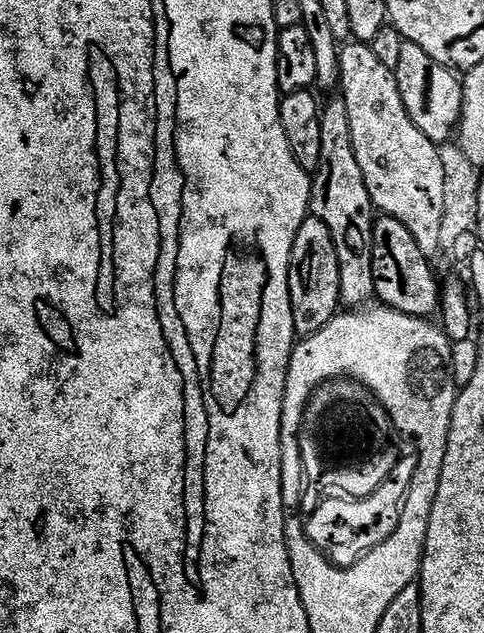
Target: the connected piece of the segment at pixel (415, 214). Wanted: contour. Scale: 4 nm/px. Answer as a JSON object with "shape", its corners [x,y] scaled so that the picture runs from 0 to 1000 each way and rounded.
{"shape":[[[711,70],[705,73],[700,82],[700,106],[705,109],[705,133],[702,133],[702,148],[715,158],[715,185],[713,190],[719,193],[719,209],[725,213],[725,226],[729,229],[729,253],[736,261],[742,261],[748,276],[744,276],[746,288],[752,289],[762,314],[771,329],[795,343],[814,344],[837,355],[847,368],[851,368],[860,384],[864,384],[864,392],[868,397],[882,403],[895,403],[895,400],[913,400],[926,390],[926,381],[919,374],[913,359],[913,264],[909,264],[907,253],[907,234],[899,229],[899,224],[893,224],[870,205],[862,202],[849,191],[845,182],[839,179],[839,166],[831,160],[831,145],[822,142],[822,125],[816,115],[816,111],[804,109],[785,100],[785,93],[777,90],[773,84],[756,84],[756,79],[764,74],[760,70],[752,77],[719,77]]]}

